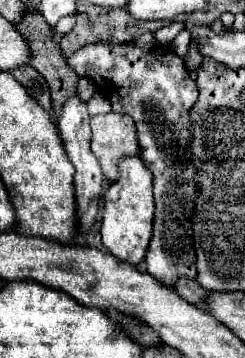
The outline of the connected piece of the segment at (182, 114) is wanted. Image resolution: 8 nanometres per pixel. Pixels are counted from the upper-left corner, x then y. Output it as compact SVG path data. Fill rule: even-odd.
M86 44L68 58L78 76L98 86L114 112L130 114L136 122L142 160L154 176L154 234L146 252L146 270L158 282L174 288L184 276L196 280L196 252L192 242L192 214L198 198L198 176L190 162L190 108L196 104L198 86L188 76L184 60L168 48L144 52L128 44Z

